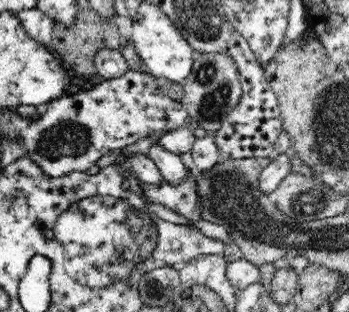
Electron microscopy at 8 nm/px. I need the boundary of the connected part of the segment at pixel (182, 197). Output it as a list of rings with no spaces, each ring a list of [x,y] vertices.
[[[191,170],[189,176],[184,178],[184,183],[173,186],[167,182],[160,185],[143,184],[144,194],[149,196],[149,200],[163,204],[165,208],[175,210],[177,214],[189,218],[189,220],[199,220],[201,218],[201,207],[197,203],[197,187],[195,187],[196,175]]]

